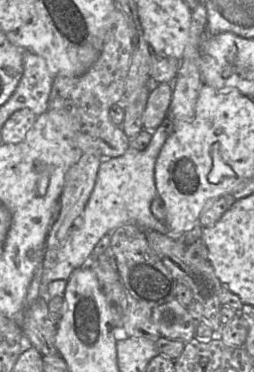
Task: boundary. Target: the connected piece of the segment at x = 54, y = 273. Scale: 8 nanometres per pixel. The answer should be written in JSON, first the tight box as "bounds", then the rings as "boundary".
{"bounds":[39,120,171,297],"boundary":[[[166,120],[163,124],[154,130],[151,141],[146,149],[135,150],[129,148],[123,155],[108,158],[102,160],[94,188],[89,197],[89,200],[83,210],[83,212],[75,219],[71,230],[66,238],[65,242],[61,242],[59,249],[54,259],[54,266],[49,270],[43,270],[43,276],[41,286],[39,290],[39,297],[47,297],[47,287],[50,282],[54,280],[65,280],[67,281],[74,270],[82,267],[86,264],[89,258],[92,256],[94,248],[99,241],[106,235],[109,235],[114,229],[125,224],[132,224],[136,226],[143,233],[149,230],[159,231],[161,233],[168,233],[169,227],[166,224],[161,223],[155,218],[151,210],[151,203],[157,196],[158,192],[156,189],[155,182],[155,166],[158,155],[169,135],[169,129],[171,127],[171,121]]]}

